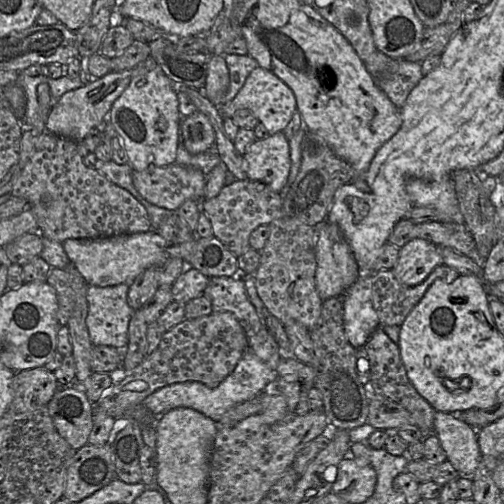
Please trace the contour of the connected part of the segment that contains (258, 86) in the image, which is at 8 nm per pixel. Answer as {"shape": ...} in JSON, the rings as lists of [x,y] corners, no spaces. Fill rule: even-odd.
{"shape":[[[257,67],[249,74],[243,87],[233,100],[220,106],[223,118],[232,118],[239,109],[250,110],[266,127],[269,134],[273,135],[285,130],[293,114],[297,111],[297,102],[294,92],[284,81],[273,72]]]}

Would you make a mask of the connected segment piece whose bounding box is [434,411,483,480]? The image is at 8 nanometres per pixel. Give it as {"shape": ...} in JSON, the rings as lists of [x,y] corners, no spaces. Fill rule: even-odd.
{"shape":[[[439,411],[435,413],[434,426],[447,460],[459,477],[472,480],[483,456],[478,445],[478,431],[453,414]]]}

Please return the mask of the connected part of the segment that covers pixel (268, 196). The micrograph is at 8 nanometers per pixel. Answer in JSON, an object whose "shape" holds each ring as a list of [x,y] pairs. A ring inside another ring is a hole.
{"shape":[[[236,180],[225,185],[219,194],[210,200],[201,201],[201,210],[211,222],[213,236],[218,238],[236,257],[247,252],[250,234],[260,225],[269,225],[275,218],[282,215],[282,193],[271,190],[266,184],[252,180]]]}

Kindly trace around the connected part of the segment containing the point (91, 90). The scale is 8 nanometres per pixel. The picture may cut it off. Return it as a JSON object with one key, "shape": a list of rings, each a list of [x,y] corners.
{"shape":[[[149,56],[143,63],[132,69],[110,72],[89,84],[64,93],[49,112],[45,123],[46,131],[76,142],[82,141],[98,123],[108,117],[114,101],[127,88],[132,78],[137,75],[137,69],[142,66],[156,65],[153,58]]]}

